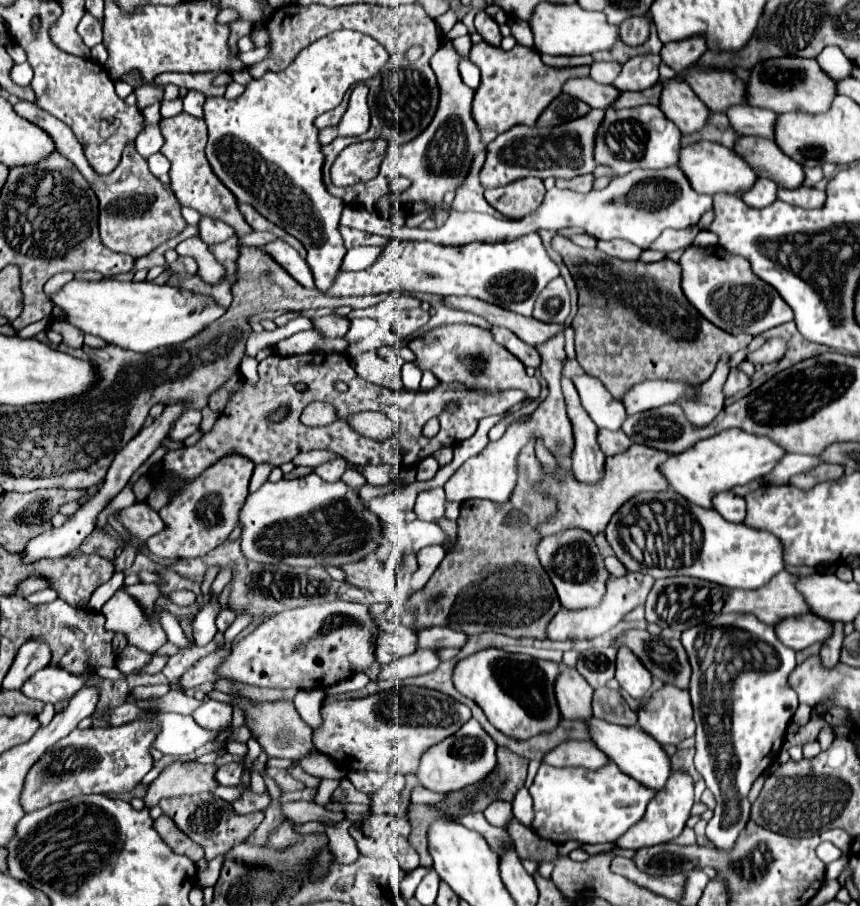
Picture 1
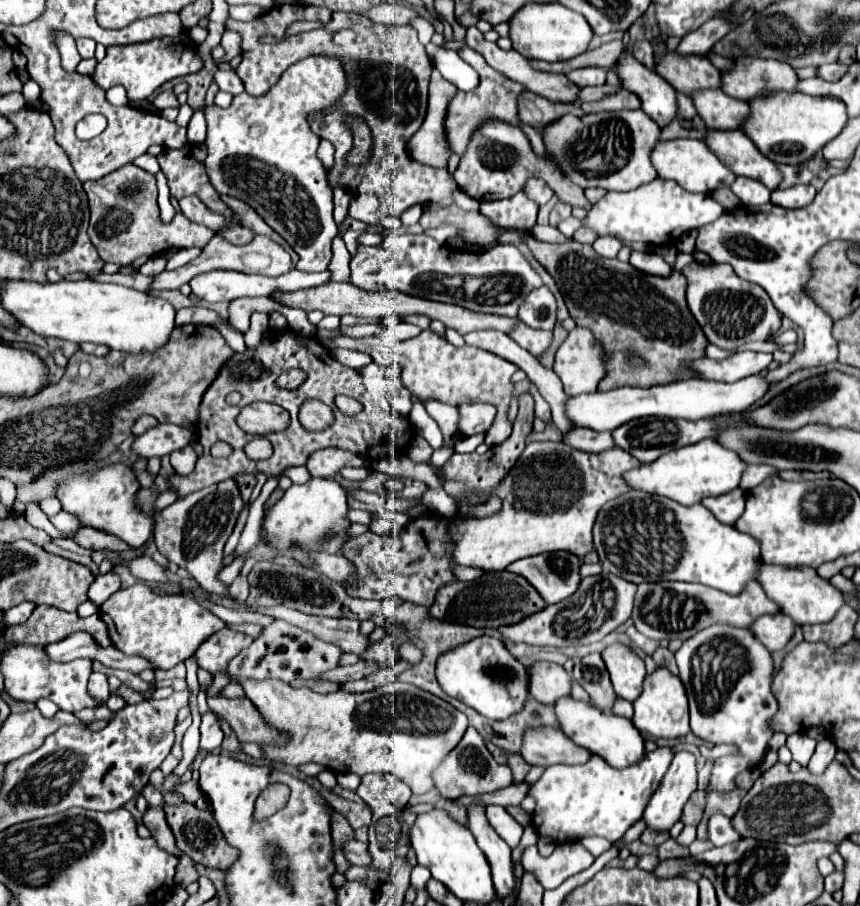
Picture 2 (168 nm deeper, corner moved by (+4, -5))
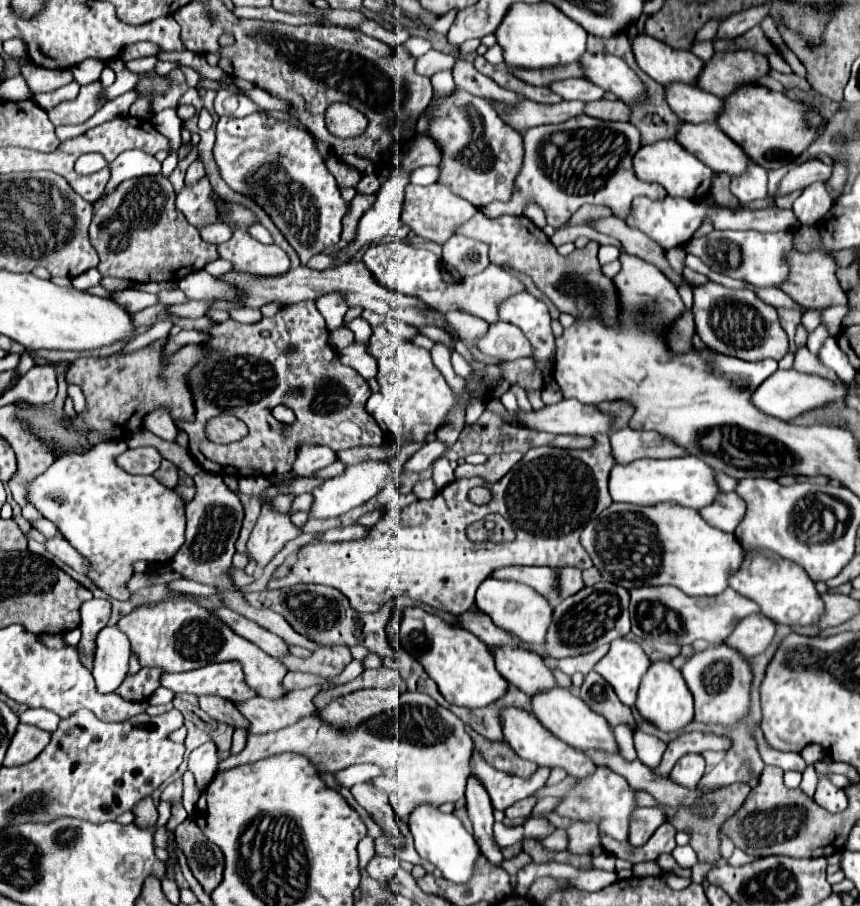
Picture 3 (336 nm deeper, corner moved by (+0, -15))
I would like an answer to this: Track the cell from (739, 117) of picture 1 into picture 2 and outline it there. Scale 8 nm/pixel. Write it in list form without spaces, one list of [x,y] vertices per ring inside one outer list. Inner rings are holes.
[[[703,89],[701,93],[693,93],[693,105],[705,125],[713,129],[739,129],[741,121],[749,113],[749,105],[745,101],[737,101],[725,95],[721,89]]]

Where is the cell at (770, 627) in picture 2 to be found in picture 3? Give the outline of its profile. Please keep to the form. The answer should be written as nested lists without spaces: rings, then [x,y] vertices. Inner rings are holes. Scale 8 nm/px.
[[[749,615],[743,619],[739,627],[735,627],[733,635],[725,641],[731,647],[737,647],[741,655],[747,659],[761,655],[775,639],[775,623],[765,615]]]

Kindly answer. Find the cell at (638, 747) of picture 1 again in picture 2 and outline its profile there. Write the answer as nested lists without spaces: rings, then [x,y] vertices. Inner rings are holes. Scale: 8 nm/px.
[[[571,695],[561,697],[553,705],[553,709],[555,709],[555,715],[557,715],[561,731],[571,741],[575,741],[577,745],[589,749],[595,755],[601,755],[611,767],[615,767],[615,769],[629,767],[629,765],[637,763],[645,755],[645,749],[643,749],[645,747],[645,739],[629,719],[613,715],[613,713],[603,713],[597,707],[591,707],[585,701],[573,699]]]

